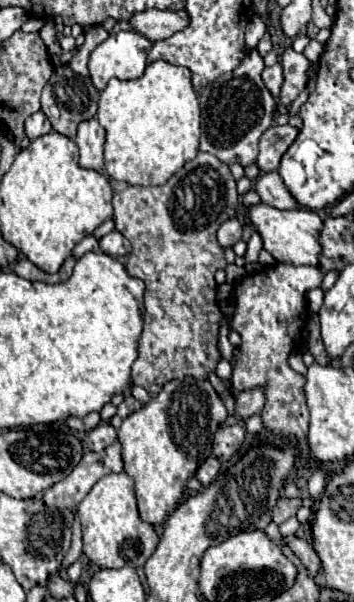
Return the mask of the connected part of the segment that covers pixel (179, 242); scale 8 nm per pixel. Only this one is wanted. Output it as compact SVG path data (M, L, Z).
M200 152L194 160L186 162L162 186L128 186L114 194L116 230L132 244L126 270L130 276L142 278L146 282L144 330L138 346L140 354L132 364L132 382L146 388L152 396L156 396L170 380L182 380L186 376L206 380L220 362L218 330L224 314L216 298L218 284L214 280L214 272L218 268L226 268L226 260L224 248L220 248L216 240L216 230L222 226L222 222L236 216L238 206L240 194L236 192L236 182L228 164L206 152Z

